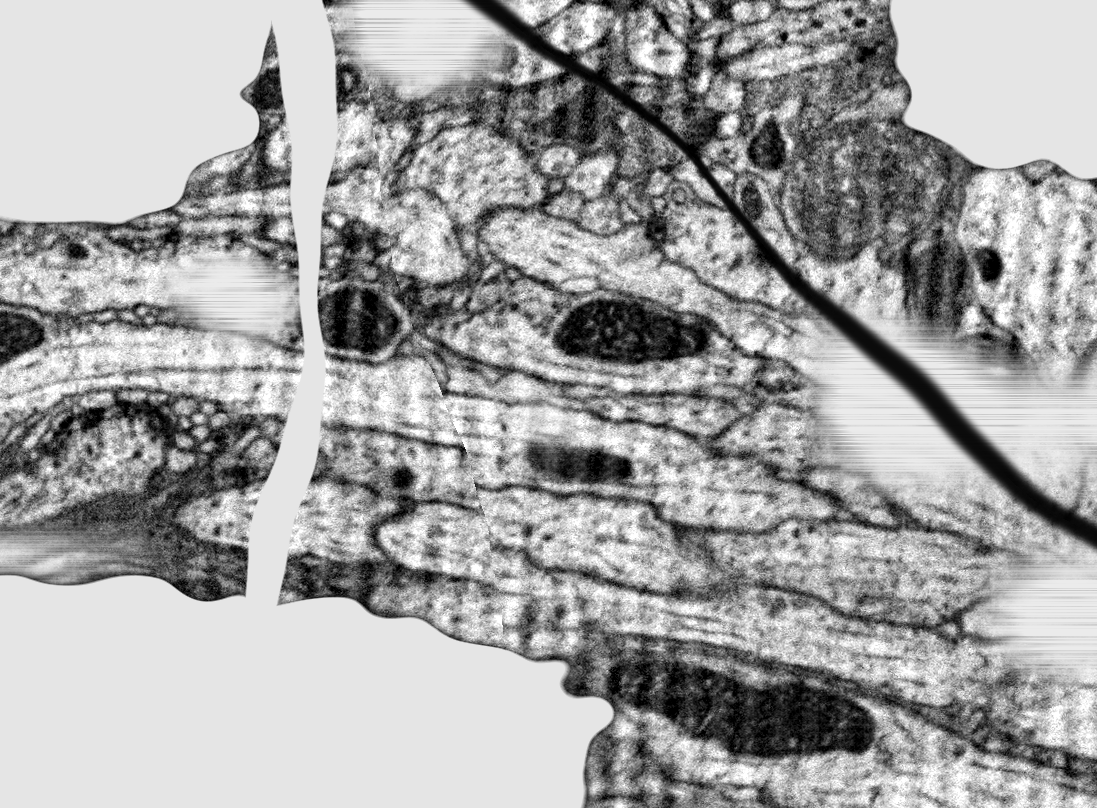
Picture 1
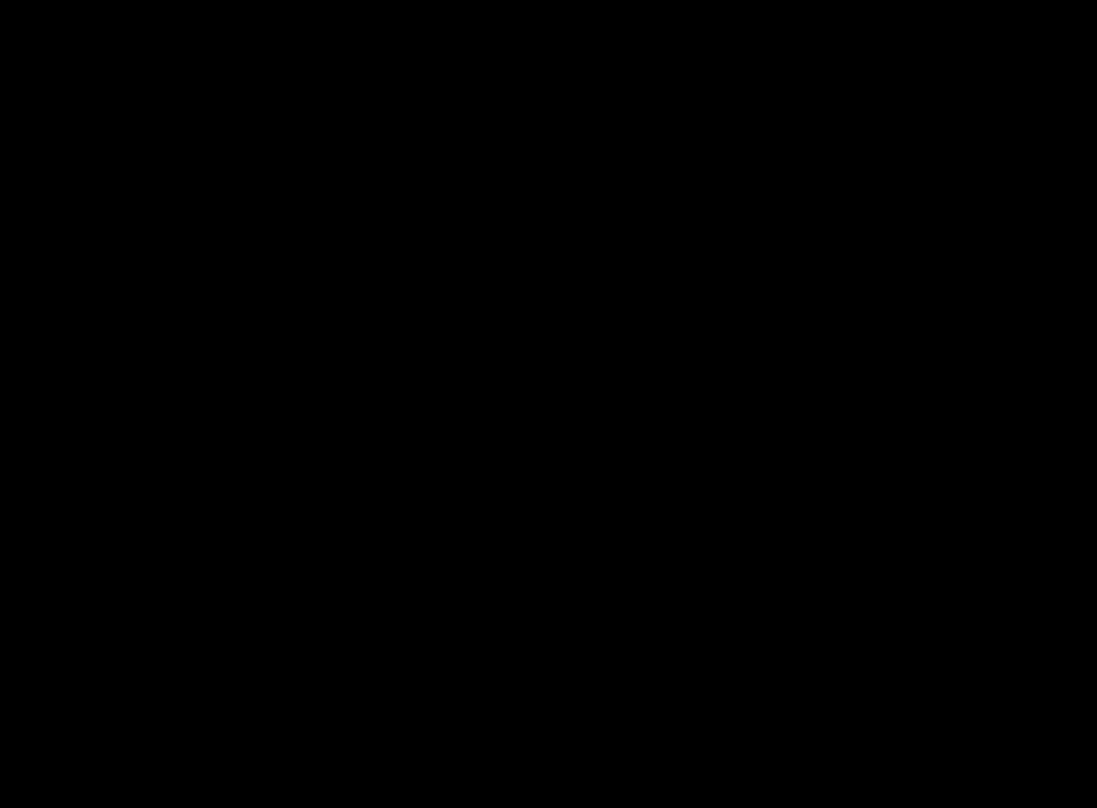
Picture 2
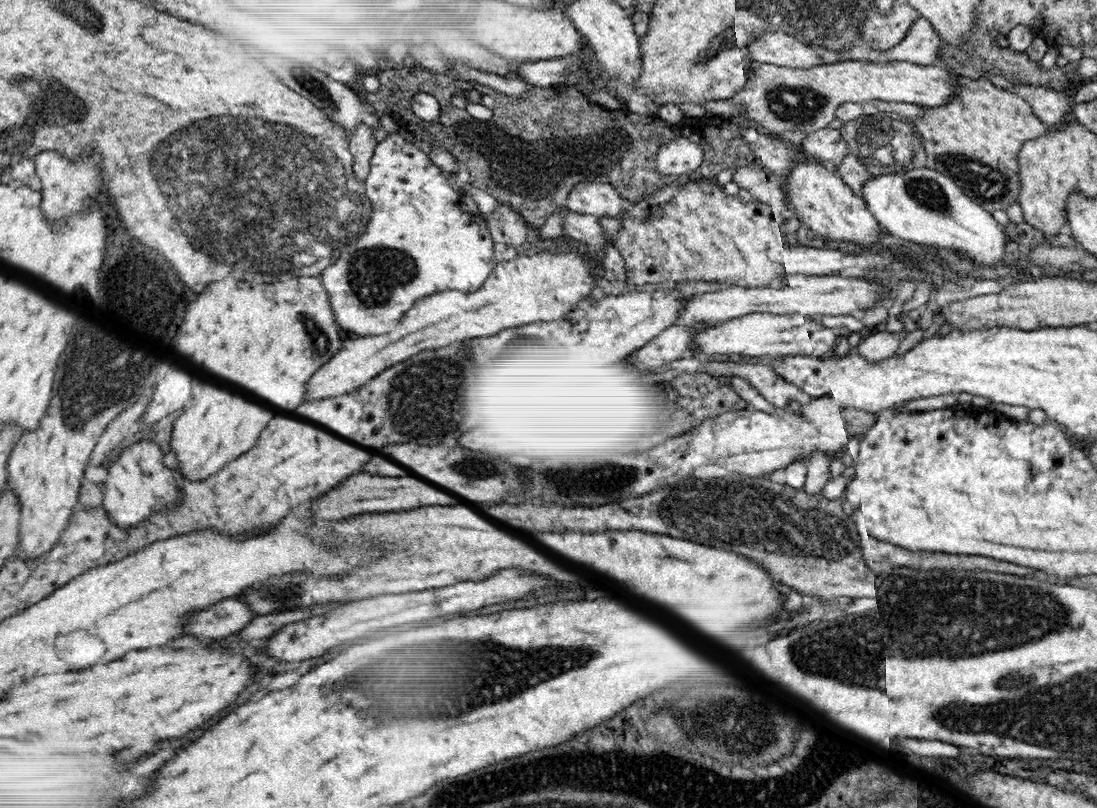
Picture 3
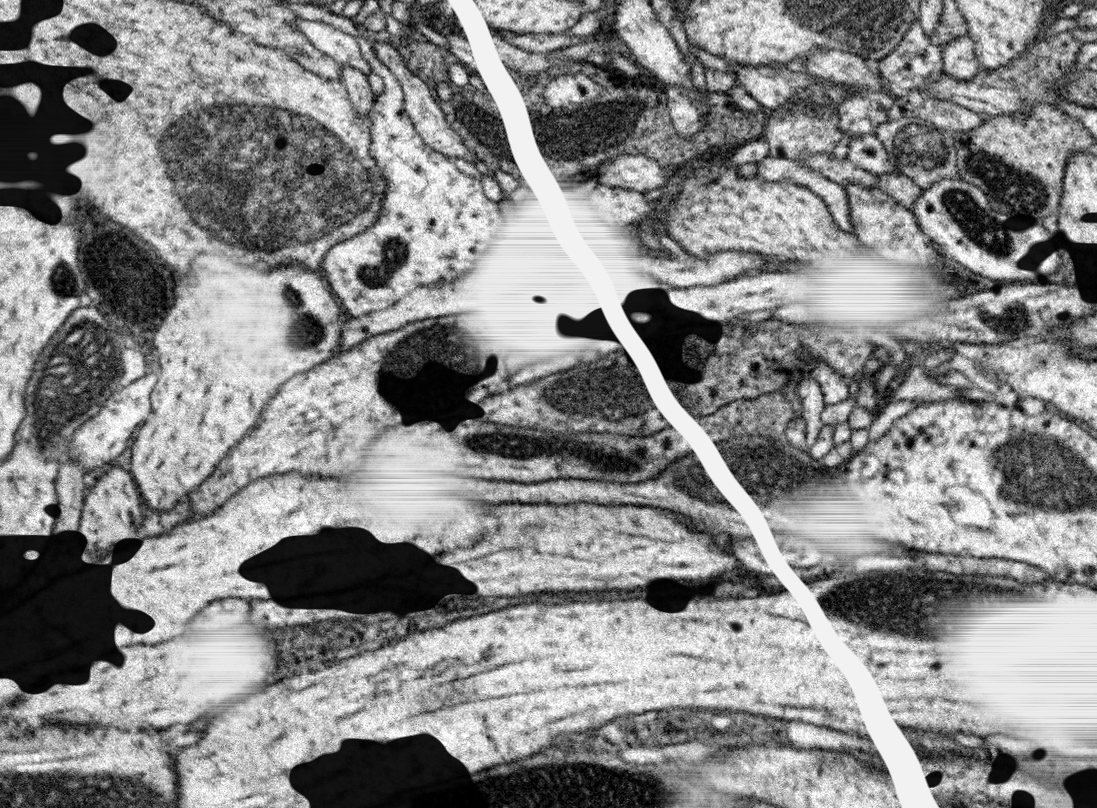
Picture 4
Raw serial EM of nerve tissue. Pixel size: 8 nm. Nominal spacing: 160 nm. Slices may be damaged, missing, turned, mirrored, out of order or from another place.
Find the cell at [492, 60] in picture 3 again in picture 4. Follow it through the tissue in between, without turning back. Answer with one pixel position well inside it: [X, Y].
[544, 43]

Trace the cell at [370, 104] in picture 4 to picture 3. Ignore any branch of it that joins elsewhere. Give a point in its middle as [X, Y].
[364, 145]

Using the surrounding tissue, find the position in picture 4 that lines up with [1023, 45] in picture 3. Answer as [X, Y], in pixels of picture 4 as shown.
[1050, 47]

